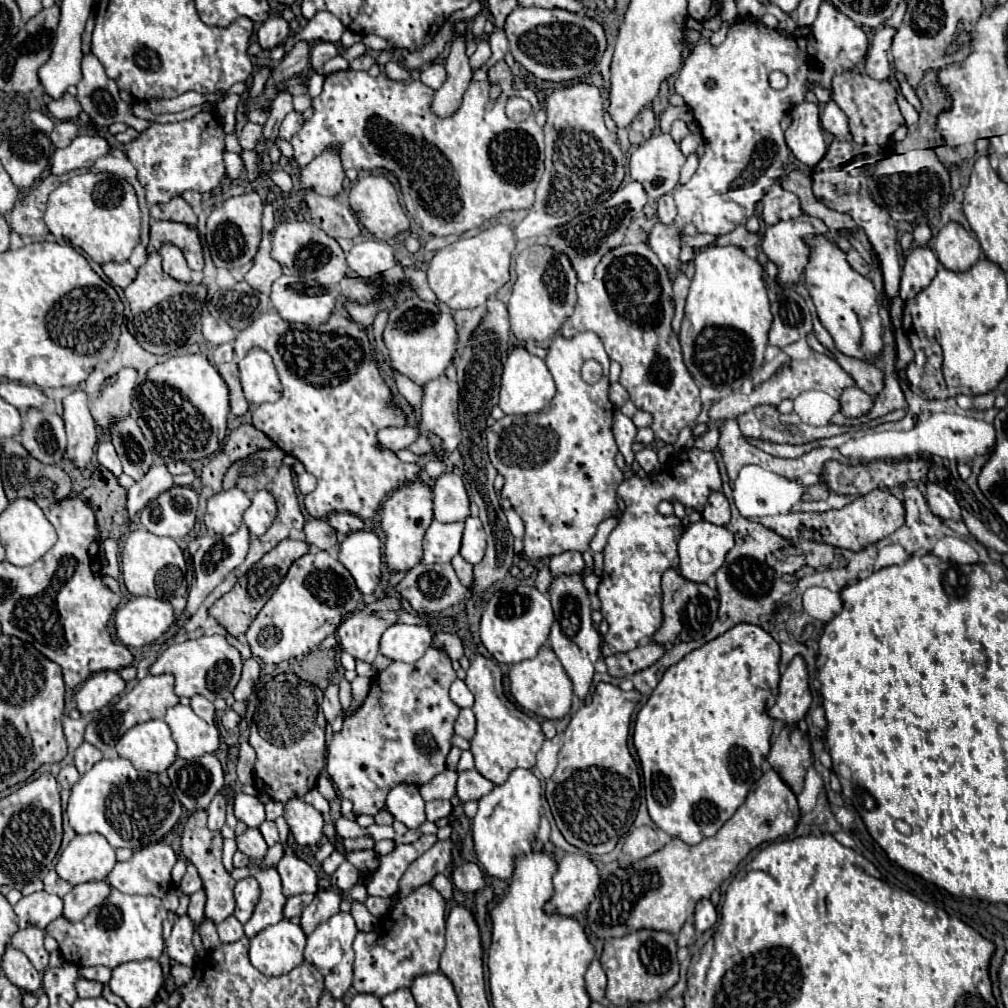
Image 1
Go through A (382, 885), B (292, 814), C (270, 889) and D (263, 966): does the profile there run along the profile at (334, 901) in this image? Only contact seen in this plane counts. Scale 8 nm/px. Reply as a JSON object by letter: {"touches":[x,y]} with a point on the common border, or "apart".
{"A":"apart","B":"apart","C":"apart","D":{"touches":[302,929]}}

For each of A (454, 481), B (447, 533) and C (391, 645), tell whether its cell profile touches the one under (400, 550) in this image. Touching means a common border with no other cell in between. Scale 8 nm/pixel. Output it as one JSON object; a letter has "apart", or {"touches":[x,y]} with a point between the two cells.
{"A":{"touches":[433,502]},"B":{"touches":[423,539]},"C":"apart"}

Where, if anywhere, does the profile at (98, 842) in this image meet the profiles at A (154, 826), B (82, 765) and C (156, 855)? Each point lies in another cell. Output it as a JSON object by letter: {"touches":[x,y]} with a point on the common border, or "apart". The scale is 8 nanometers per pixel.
{"A":{"touches":[101,834]},"B":"apart","C":{"touches":[110,870]}}

